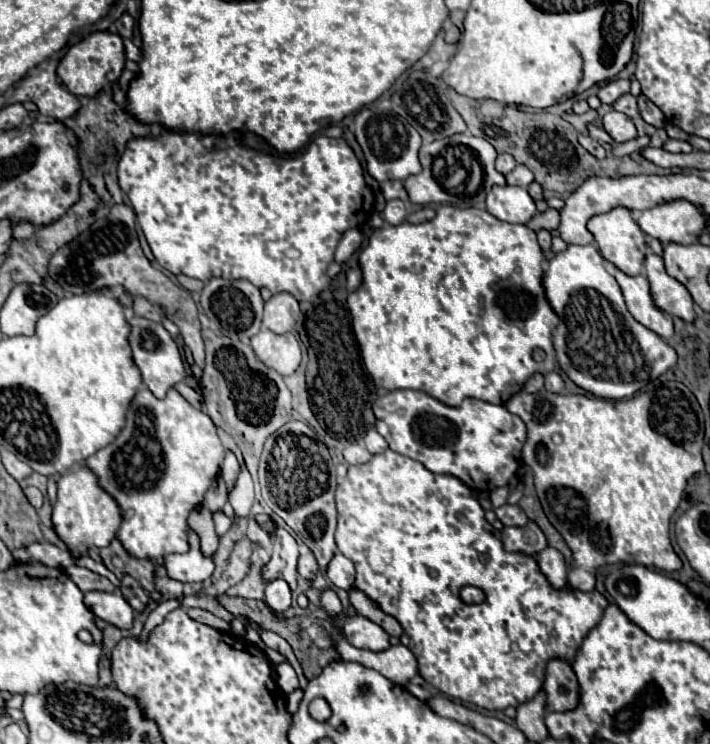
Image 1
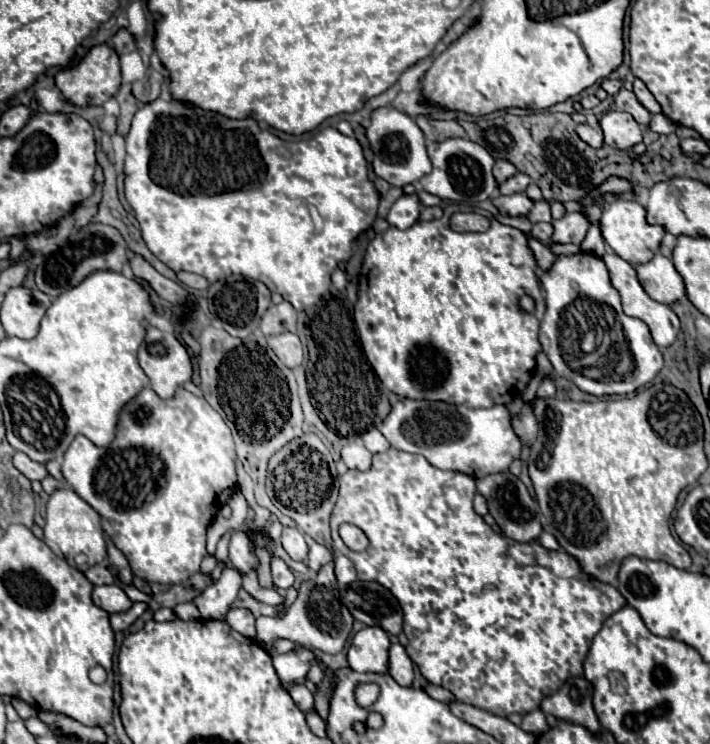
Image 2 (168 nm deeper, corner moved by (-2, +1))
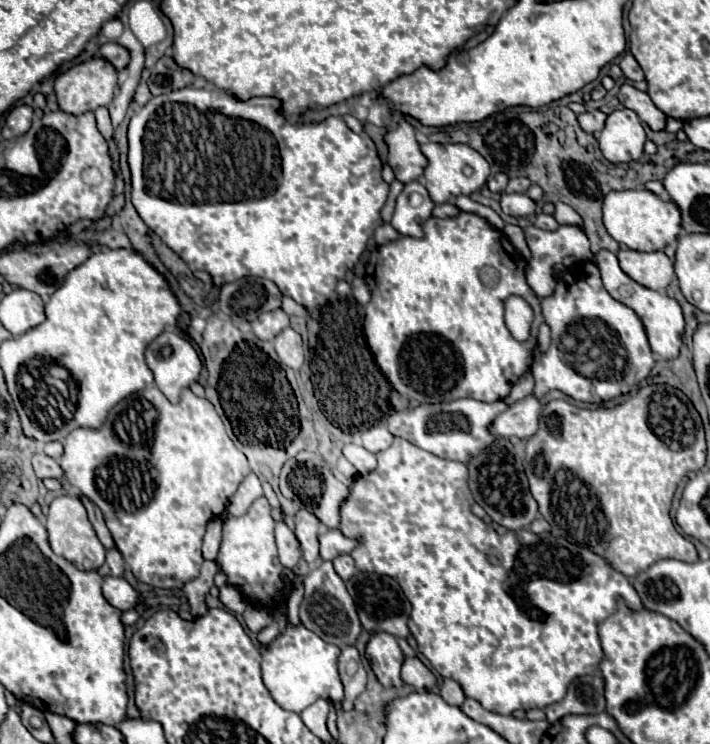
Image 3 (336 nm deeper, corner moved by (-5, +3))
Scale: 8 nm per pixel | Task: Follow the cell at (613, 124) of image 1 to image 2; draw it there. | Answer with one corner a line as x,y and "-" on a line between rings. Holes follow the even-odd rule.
621,110
607,112
601,118
601,128
605,134
605,144
619,150
629,150
643,138
639,122
629,112
621,112

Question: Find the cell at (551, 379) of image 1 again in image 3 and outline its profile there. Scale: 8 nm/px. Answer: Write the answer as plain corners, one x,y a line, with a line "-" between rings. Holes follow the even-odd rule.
528,396
510,406
506,412
498,414
494,424
490,424
490,432
494,432
494,436
518,436
526,440
538,430
540,408
540,402
534,396

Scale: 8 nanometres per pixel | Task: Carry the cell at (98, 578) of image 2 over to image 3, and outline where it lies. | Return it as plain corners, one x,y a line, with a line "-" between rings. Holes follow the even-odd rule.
108,552
108,560
104,564
104,568
100,570
102,576
110,574
110,576
122,576
124,572
124,562
118,558
118,552

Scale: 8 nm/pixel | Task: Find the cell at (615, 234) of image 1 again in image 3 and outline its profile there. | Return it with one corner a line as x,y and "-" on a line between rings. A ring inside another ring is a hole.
614,190
604,200
604,226
610,232
610,236
626,244
632,250
640,252
654,252
664,250
666,244
674,242
678,234
682,232
680,226
680,212
678,206
672,200
662,200
650,190

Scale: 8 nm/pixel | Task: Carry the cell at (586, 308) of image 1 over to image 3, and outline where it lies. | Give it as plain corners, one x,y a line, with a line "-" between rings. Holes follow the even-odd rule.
588,262
584,266
582,278
578,278
568,288
556,288
556,292
552,296
544,298
542,314
544,314
546,324
552,330
552,342
550,342
550,348
542,354
542,358
532,364
532,374
536,380
534,396
542,398
548,390
560,390
574,400
600,404
600,402
606,402
606,400
626,394
632,386
636,386
650,374
650,370
654,366
654,358
652,358
642,322
630,308
626,308
622,302
614,300
606,292
596,264

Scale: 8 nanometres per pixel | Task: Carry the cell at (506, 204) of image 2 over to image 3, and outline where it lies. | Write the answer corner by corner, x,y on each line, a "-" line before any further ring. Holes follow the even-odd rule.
502,194
500,198
500,206
504,210
504,214
510,214
510,216
532,216
534,214
534,202
526,196
526,194

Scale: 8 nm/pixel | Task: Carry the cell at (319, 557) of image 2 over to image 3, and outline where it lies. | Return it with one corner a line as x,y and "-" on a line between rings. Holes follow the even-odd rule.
322,530
320,532
320,556
324,560
334,560
340,554
350,554
356,548
356,542
352,538
342,536
342,532
336,530

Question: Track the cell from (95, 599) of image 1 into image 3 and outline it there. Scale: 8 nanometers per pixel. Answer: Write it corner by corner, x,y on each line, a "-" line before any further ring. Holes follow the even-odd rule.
106,576
104,578
104,586
102,586
104,598
118,610
126,612
130,608
136,606
138,602
138,592
124,580
124,578
116,578
116,576

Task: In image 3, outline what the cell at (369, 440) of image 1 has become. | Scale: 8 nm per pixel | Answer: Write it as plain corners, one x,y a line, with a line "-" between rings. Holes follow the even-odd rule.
382,424
372,426
370,430
366,430
366,432
362,434
362,446
364,446
368,452
372,452
372,454
386,450
386,448
392,444
392,440
394,440
394,436
392,436
392,434
388,432
388,428
382,426

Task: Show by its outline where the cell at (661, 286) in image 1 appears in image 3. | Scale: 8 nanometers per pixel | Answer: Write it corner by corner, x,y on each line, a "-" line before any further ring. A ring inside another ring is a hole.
630,248
618,250
620,268
638,284
652,290
666,290
674,278
674,264
664,252
638,252

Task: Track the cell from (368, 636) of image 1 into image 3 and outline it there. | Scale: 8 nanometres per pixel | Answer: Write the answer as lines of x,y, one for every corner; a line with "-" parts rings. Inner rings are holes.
380,632
374,634
366,646
366,658
384,688
394,686
402,688
404,682
400,678
400,668
404,664
404,654
394,636

